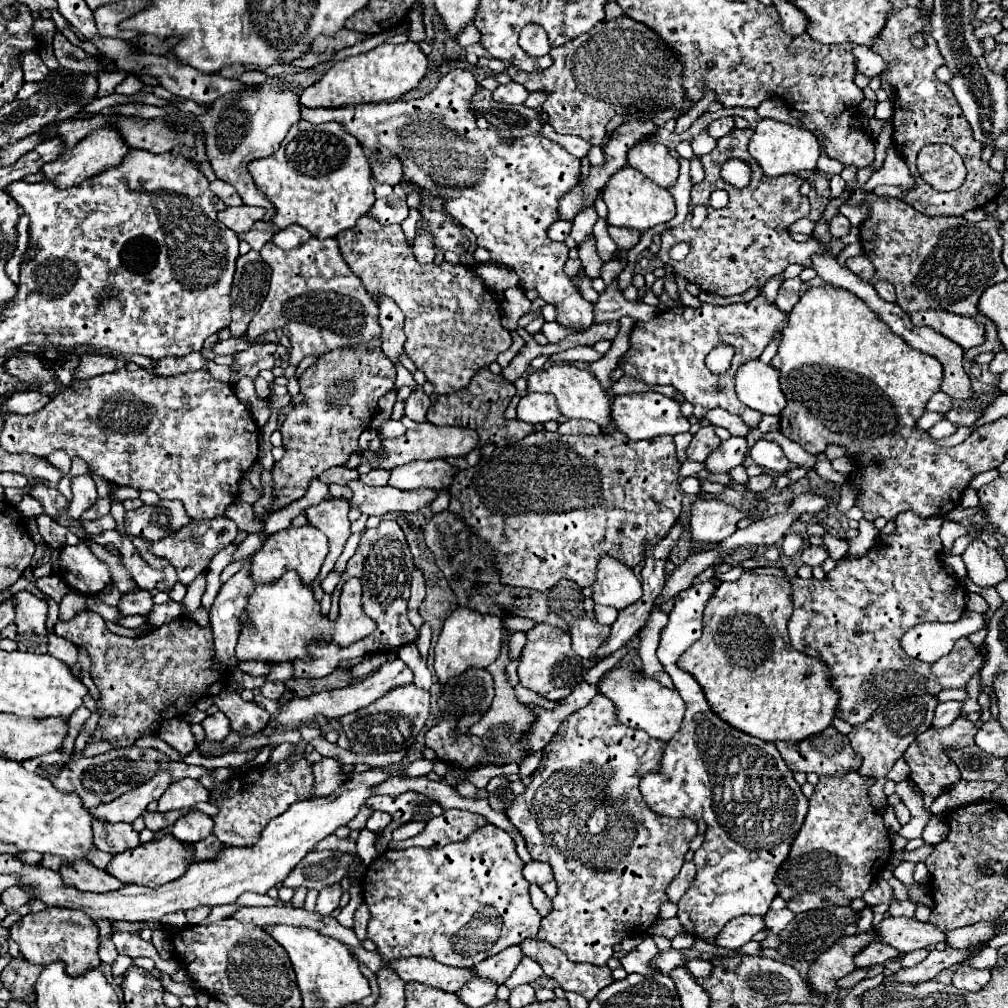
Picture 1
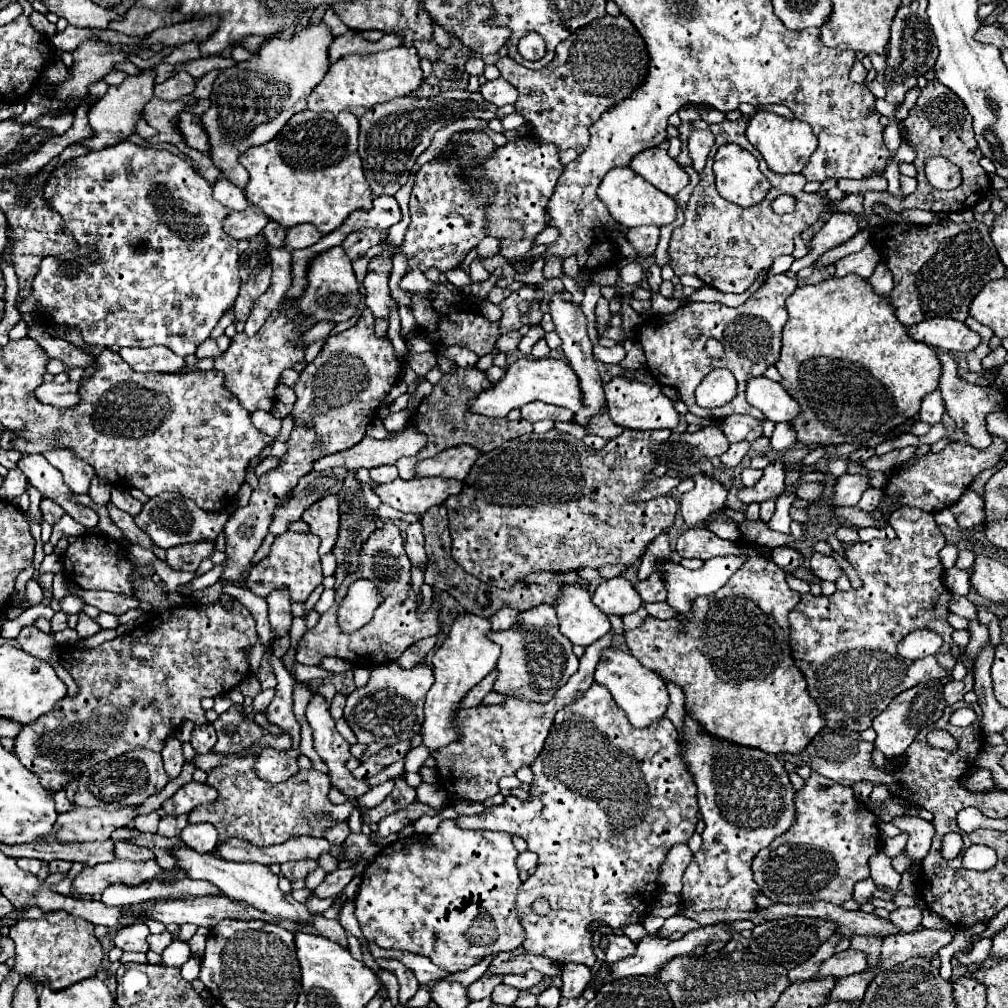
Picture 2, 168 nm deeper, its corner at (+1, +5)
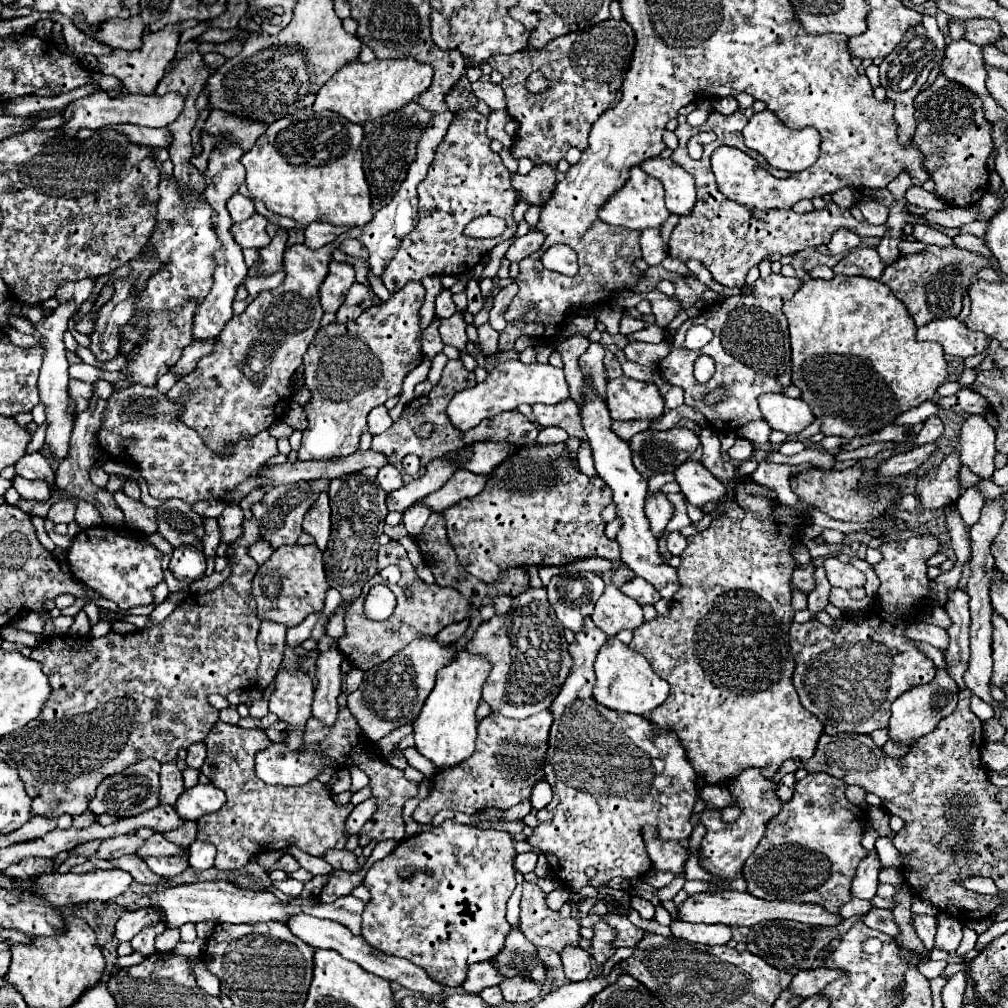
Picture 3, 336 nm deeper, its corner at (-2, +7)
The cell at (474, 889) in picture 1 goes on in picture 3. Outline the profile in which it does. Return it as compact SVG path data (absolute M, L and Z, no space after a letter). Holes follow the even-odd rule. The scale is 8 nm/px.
M444 820L430 832L408 836L390 856L378 860L364 878L364 886L370 890L370 900L362 914L364 940L384 954L412 960L440 984L462 986L466 968L476 962L492 960L502 950L510 932L506 902L516 888L514 858L514 838L508 832L480 830L452 820ZM406 868L414 868L414 874L402 878L400 872Z

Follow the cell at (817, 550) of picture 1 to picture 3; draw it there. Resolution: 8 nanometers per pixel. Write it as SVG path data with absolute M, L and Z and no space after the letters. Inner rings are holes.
M828 556L824 560L824 570L826 570L826 576L828 576L830 584L838 586L838 588L850 590L850 588L862 586L866 582L866 578L864 578L864 574L860 570L856 570L852 564L840 562L834 556Z

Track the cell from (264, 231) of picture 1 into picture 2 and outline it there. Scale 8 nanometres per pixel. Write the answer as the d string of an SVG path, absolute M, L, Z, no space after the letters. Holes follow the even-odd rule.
M269 220L269 224L265 226L263 234L265 234L267 242L269 242L273 248L283 248L283 246L285 246L285 234L287 234L287 228L279 226L277 222Z

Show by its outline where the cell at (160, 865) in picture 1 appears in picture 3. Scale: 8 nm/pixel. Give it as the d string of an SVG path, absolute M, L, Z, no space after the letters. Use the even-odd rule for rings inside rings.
M114 868L114 870L92 870L92 872L86 872L86 874L60 874L60 872L54 872L54 874L42 874L34 880L34 892L38 896L44 896L46 900L50 900L56 908L60 906L68 906L72 902L84 902L84 900L102 900L102 902L108 902L116 896L120 896L122 892L128 890L128 886L132 884L132 874L126 872L126 870L120 870L120 868Z

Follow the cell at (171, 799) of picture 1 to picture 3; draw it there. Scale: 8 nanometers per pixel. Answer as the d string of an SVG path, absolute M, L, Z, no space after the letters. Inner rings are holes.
M196 784L184 790L184 794L174 804L174 810L184 820L198 820L204 814L220 810L224 802L226 802L224 792L214 784Z

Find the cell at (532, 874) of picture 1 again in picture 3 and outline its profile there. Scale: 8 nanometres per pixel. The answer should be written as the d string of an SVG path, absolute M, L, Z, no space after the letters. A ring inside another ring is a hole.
M526 852L526 854L518 854L516 856L516 862L514 862L514 866L516 866L516 870L520 872L520 874L528 874L528 872L532 872L534 868L536 868L536 854L534 852Z

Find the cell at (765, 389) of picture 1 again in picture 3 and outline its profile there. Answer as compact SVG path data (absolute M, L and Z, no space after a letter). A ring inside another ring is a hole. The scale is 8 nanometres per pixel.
M764 394L758 398L764 420L772 430L782 430L786 434L796 434L814 422L810 406L800 398L788 398L786 394Z

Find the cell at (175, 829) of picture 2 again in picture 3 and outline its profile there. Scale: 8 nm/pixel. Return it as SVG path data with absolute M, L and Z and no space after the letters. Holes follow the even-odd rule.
M186 820L186 824L182 824L182 828L174 828L174 832L166 832L164 838L174 844L180 844L180 846L190 846L190 842L196 838L196 822Z

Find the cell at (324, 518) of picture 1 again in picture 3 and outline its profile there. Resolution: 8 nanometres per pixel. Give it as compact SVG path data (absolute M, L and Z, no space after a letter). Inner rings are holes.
M322 492L320 498L312 504L312 508L306 512L302 528L310 536L314 536L316 546L320 550L326 548L328 538L330 538L330 530L332 530L332 524L330 524L330 500L328 500L326 492Z

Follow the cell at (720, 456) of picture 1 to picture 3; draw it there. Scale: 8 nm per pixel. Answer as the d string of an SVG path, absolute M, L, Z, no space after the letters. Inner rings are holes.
M738 436L736 442L734 442L734 446L728 450L728 456L732 458L732 462L746 462L746 460L750 460L752 450L754 450L754 444L748 442L746 438Z

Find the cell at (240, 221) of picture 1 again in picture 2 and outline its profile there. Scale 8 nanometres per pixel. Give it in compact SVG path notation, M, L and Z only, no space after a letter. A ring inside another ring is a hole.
M251 204L247 210L231 212L225 218L223 226L225 226L225 232L231 238L235 238L235 240L251 240L253 236L263 232L267 222L269 222L267 214L263 214L263 210L259 210L259 206Z

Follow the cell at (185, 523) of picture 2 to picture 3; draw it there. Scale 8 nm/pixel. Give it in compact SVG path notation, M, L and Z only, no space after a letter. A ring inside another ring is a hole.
M170 498L164 500L156 508L156 522L158 522L158 534L166 538L172 548L190 544L198 550L202 548L204 538L204 518L192 510L192 504Z

